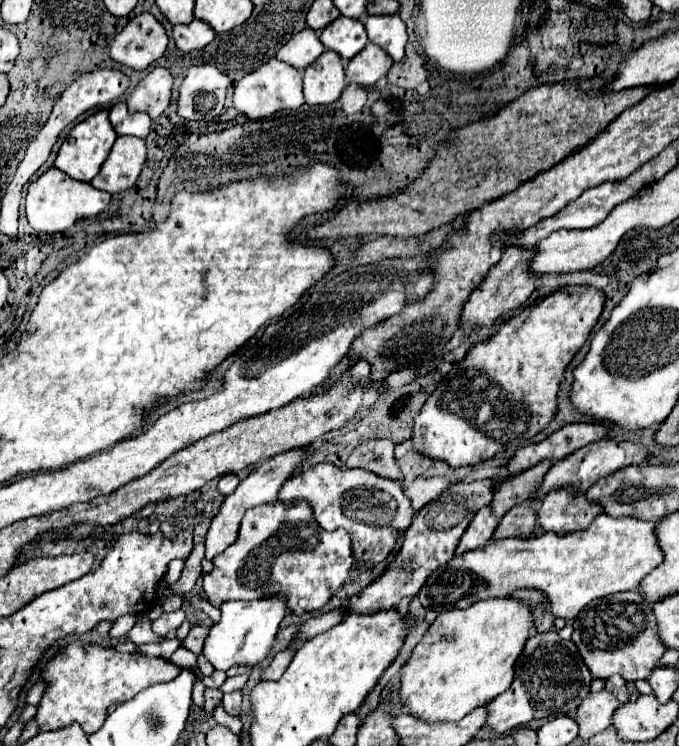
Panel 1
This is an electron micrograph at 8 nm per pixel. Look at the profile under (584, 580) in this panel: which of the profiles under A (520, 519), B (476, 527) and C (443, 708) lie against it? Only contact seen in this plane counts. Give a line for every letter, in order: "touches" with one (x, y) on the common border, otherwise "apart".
A: touches (514, 537)
B: touches (472, 549)
C: touches (474, 603)

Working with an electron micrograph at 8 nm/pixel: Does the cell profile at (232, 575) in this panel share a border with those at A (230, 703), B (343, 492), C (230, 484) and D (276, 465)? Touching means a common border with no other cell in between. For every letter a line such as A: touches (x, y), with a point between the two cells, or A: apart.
A: apart
B: touches (320, 525)
C: apart
D: touches (240, 525)

